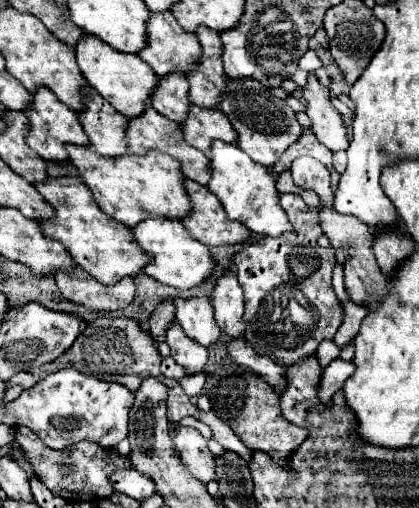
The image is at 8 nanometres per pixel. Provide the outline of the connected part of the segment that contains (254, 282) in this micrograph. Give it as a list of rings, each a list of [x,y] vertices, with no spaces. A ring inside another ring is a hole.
[[[281,194],[281,206],[287,212],[295,232],[277,238],[261,236],[249,240],[243,252],[233,258],[233,264],[237,268],[239,284],[245,292],[245,324],[247,324],[245,340],[261,356],[271,356],[283,366],[293,366],[309,356],[315,356],[317,346],[323,340],[333,340],[337,328],[343,322],[343,310],[331,288],[331,272],[335,266],[335,256],[311,254],[311,244],[317,244],[317,238],[323,234],[319,226],[319,208],[307,206],[299,194]]]

